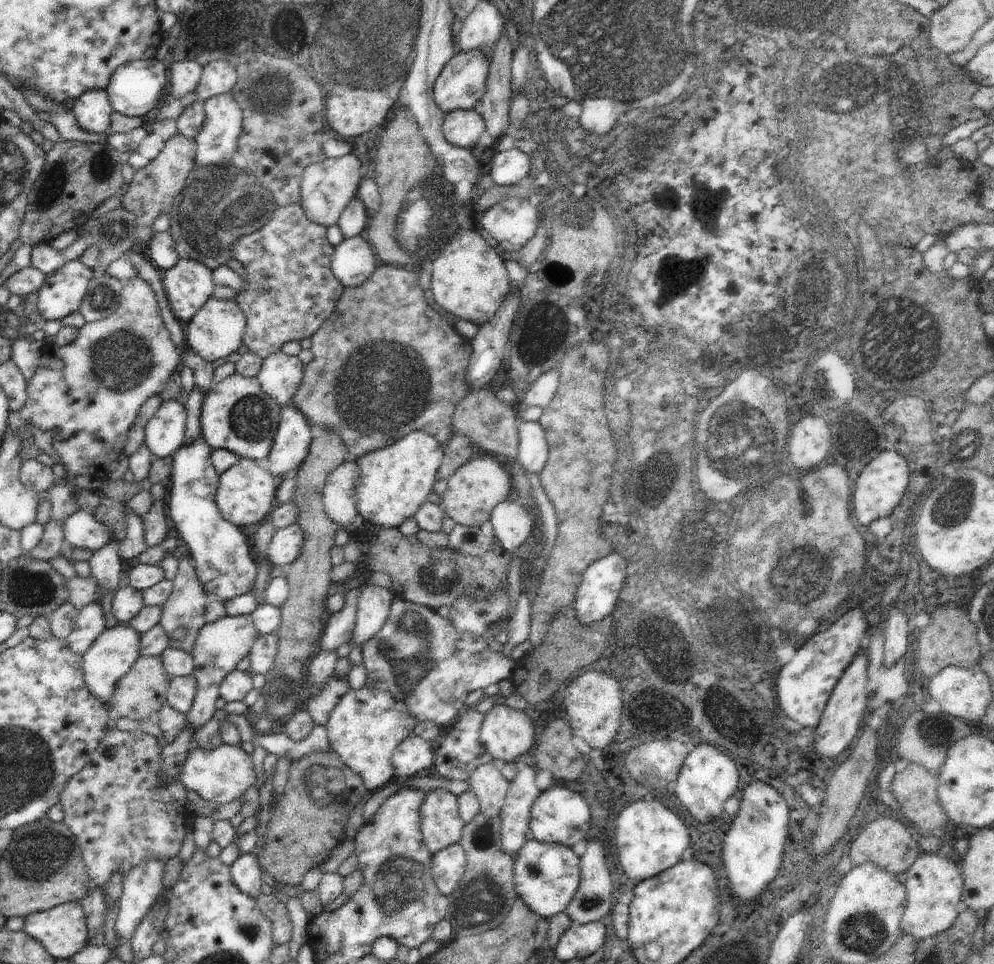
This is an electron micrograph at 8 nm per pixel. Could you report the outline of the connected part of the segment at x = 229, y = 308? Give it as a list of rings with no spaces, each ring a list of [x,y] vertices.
[[[212,296],[188,322],[185,336],[187,349],[210,363],[226,358],[243,346],[246,324],[246,316],[235,300],[216,299]]]

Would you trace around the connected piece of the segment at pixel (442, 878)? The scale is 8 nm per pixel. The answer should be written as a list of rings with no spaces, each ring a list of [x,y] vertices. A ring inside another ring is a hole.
[[[459,843],[433,855],[430,873],[445,896],[452,895],[465,874],[467,859]]]

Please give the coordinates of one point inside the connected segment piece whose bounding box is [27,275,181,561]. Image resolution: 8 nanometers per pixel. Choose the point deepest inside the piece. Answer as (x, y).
(89, 392)

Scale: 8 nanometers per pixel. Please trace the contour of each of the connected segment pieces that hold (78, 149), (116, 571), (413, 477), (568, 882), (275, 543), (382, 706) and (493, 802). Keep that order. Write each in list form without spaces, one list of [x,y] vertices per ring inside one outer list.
[[[59,141],[48,152],[40,176],[28,196],[25,218],[19,229],[23,244],[36,246],[49,243],[68,230],[84,227],[94,210],[125,184],[121,153],[108,142],[88,144],[79,141]]]
[[[112,540],[106,546],[102,546],[98,552],[94,553],[89,561],[91,576],[96,578],[98,584],[98,597],[105,591],[116,590],[122,574],[121,559],[119,554],[120,541]]]
[[[414,430],[390,446],[360,456],[356,460],[360,466],[360,482],[355,491],[358,516],[366,523],[382,529],[398,529],[406,518],[415,516],[433,491],[436,472],[442,464],[443,450],[444,445],[434,436]]]
[[[528,837],[525,844],[518,850],[513,867],[515,894],[532,912],[542,918],[553,918],[568,908],[576,894],[582,870],[579,857],[572,848],[562,844],[540,843]]]
[[[297,523],[277,530],[272,536],[265,557],[279,567],[290,566],[300,557],[303,548],[304,532]]]
[[[365,685],[360,690],[350,688],[338,700],[325,728],[331,750],[352,772],[362,776],[369,794],[373,794],[396,779],[392,754],[400,742],[413,735],[416,724],[406,704],[397,702],[386,690]]]
[[[494,762],[480,766],[469,779],[470,790],[478,798],[480,811],[488,818],[496,818],[504,807],[510,782],[496,768]]]

